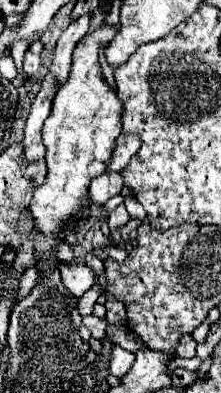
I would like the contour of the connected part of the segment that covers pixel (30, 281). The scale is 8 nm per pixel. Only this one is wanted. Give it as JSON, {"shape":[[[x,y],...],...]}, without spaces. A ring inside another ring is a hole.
{"shape":[[[33,266],[25,271],[22,281],[18,286],[18,297],[16,303],[22,301],[28,295],[28,291],[31,290],[41,277],[43,277],[43,275],[41,275],[41,273]]]}

